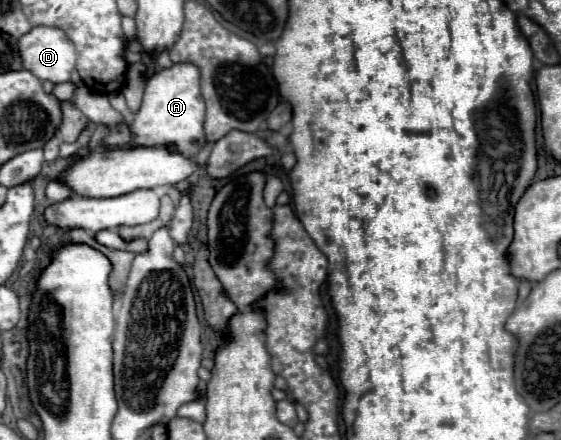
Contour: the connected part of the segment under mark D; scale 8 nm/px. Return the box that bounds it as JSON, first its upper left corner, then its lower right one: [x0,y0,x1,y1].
[18,27,76,83]

